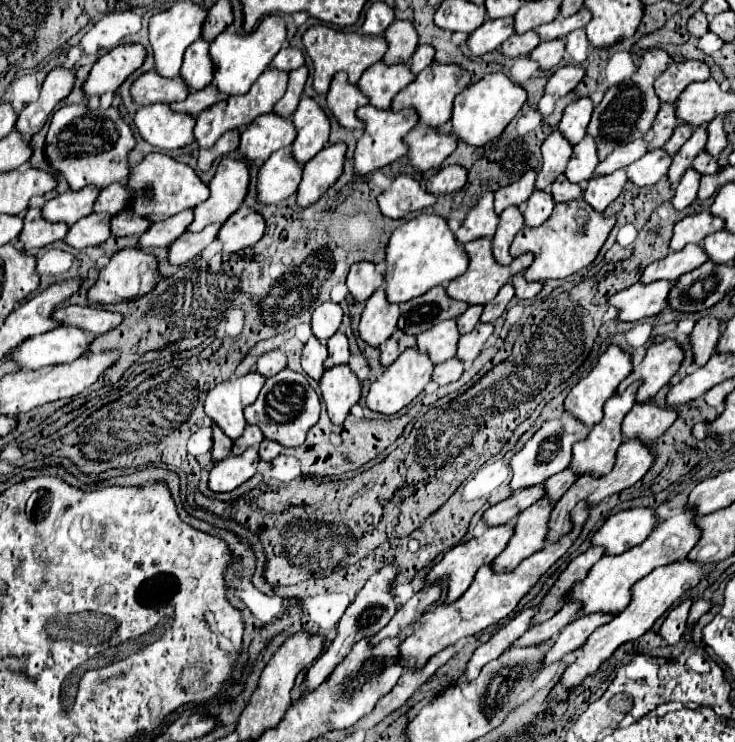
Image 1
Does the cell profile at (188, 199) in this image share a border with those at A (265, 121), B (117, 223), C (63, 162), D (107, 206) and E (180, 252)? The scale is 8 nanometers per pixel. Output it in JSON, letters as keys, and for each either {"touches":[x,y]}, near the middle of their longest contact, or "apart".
{"A":"apart","B":{"touches":[139,215]},"C":{"touches":[127,176]},"D":{"touches":[129,193]},"E":"apart"}

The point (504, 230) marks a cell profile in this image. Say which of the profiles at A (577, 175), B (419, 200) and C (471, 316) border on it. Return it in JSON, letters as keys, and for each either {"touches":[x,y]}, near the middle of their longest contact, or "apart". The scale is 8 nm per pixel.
{"A":"apart","B":"apart","C":"apart"}

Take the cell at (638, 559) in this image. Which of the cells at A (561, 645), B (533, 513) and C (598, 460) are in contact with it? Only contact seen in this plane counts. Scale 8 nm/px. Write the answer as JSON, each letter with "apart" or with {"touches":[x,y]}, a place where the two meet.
{"A":{"touches":[596,613]},"B":"apart","C":"apart"}

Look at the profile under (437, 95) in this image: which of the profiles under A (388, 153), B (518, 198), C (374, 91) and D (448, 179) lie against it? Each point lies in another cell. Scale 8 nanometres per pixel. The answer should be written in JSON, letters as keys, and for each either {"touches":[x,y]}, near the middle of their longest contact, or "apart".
{"A":{"touches":[406,109]},"B":"apart","C":{"touches":[399,91]},"D":"apart"}

